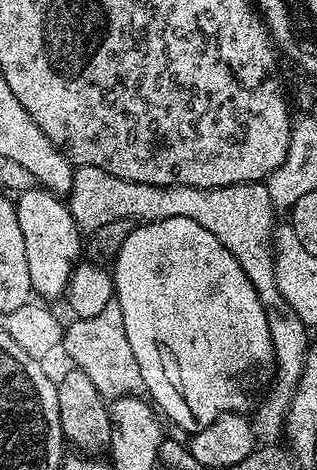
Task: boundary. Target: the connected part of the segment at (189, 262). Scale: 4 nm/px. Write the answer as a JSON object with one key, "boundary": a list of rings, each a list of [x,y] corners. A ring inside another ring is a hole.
{"boundary":[[[165,217],[164,219],[140,222],[139,227],[133,229],[129,233],[129,237],[125,237],[125,245],[121,245],[121,249],[117,253],[113,264],[113,278],[114,298],[121,305],[121,317],[125,317],[125,337],[129,337],[129,345],[132,346],[133,353],[137,357],[137,365],[141,369],[143,378],[143,387],[145,391],[148,391],[146,394],[149,396],[150,402],[164,416],[167,414],[166,418],[170,422],[181,425],[181,429],[185,429],[188,433],[200,431],[203,427],[213,424],[218,415],[246,412],[247,402],[250,401],[255,386],[258,383],[267,385],[272,382],[275,354],[273,353],[273,341],[269,337],[267,309],[257,297],[257,289],[253,289],[253,285],[245,273],[245,269],[237,261],[237,257],[233,257],[233,253],[229,253],[229,249],[225,249],[225,245],[221,245],[221,241],[217,241],[217,237],[213,237],[213,233],[209,233],[209,229],[197,225],[197,221],[193,221],[189,217]]]}

